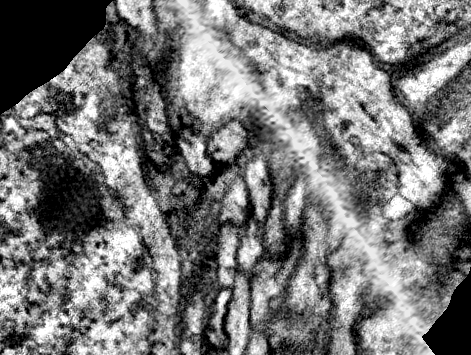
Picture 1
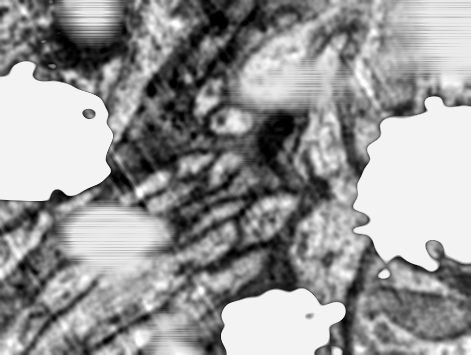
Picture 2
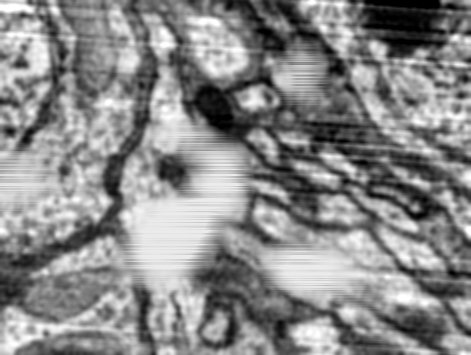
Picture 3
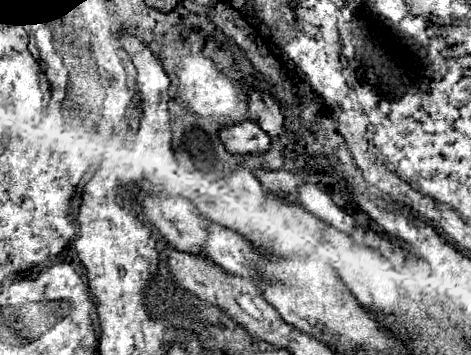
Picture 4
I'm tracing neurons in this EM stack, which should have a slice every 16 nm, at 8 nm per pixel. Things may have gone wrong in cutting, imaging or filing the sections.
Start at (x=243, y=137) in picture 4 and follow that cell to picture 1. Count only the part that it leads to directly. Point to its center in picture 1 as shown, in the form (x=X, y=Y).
(x=226, y=146)

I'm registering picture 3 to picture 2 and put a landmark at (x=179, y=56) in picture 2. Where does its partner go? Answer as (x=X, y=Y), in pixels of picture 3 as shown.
(x=310, y=34)

